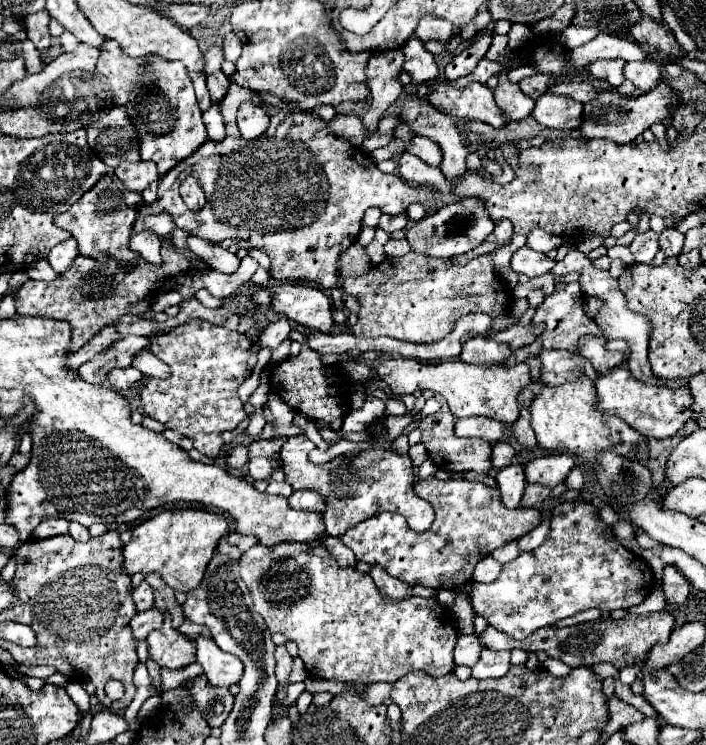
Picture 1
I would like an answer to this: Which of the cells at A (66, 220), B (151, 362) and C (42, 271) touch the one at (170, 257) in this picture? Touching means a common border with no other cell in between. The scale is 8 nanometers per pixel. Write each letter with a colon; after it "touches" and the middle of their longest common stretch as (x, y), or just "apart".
A: touches (110, 259)
B: apart
C: touches (45, 280)

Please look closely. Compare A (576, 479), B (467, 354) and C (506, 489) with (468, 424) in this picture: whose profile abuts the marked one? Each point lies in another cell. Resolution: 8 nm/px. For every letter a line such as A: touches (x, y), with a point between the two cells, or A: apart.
A: apart
B: apart
C: apart

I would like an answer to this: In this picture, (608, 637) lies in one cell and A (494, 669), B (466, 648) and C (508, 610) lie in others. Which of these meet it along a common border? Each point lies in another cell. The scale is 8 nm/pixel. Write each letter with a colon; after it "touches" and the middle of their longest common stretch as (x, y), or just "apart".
A: touches (495, 650)
B: touches (479, 640)
C: touches (514, 637)

